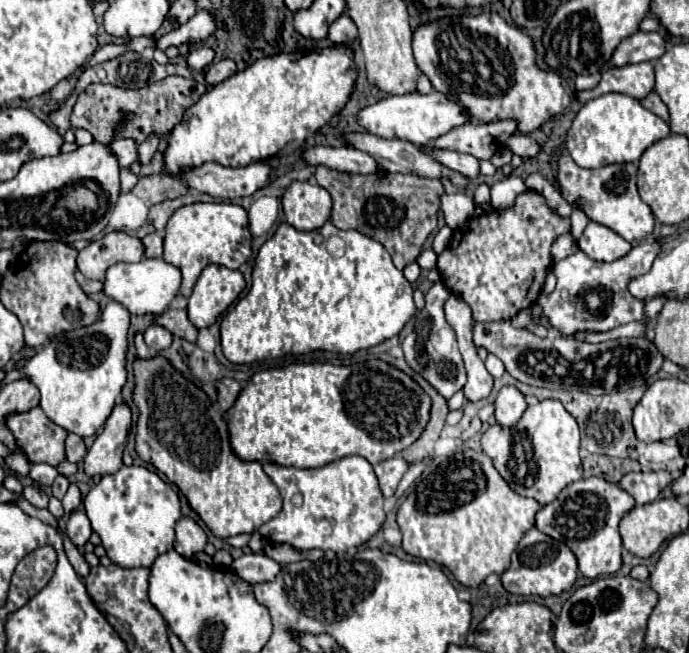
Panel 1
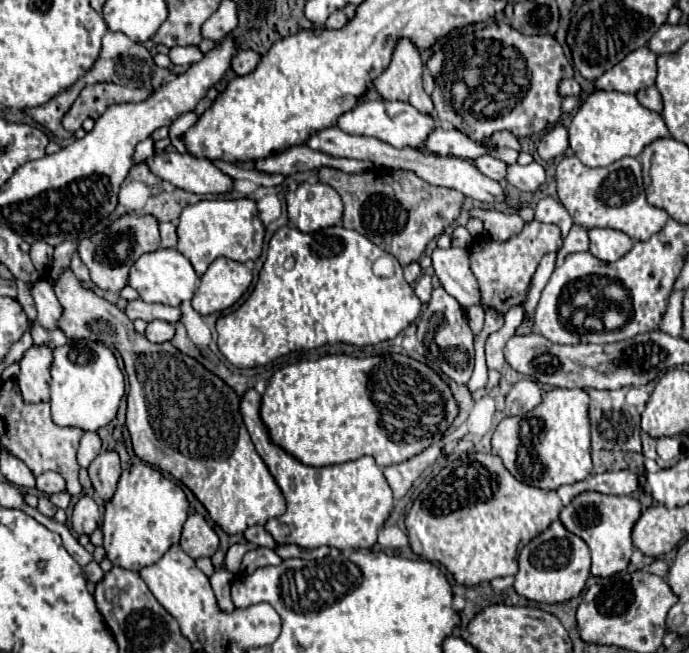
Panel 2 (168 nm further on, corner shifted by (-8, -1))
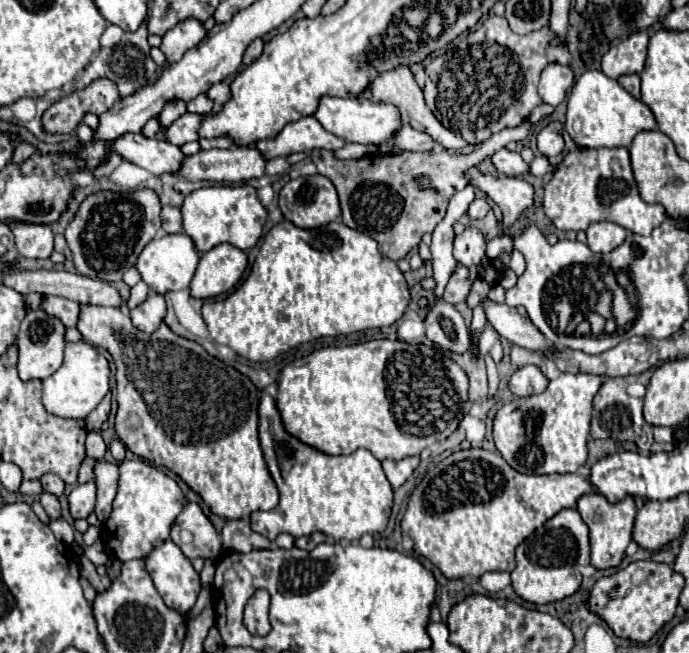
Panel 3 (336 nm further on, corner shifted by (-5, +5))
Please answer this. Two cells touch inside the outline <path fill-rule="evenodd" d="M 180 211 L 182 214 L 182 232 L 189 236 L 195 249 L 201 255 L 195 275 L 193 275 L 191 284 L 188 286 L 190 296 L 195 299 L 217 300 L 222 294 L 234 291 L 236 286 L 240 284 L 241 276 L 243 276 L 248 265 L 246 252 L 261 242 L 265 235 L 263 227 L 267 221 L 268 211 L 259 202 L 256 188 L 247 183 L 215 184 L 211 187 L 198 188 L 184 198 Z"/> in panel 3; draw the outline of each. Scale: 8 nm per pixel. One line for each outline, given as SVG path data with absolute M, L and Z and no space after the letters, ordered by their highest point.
M247 183L198 188L184 198L180 211L182 232L189 236L200 255L219 244L232 244L234 248L247 252L261 242L265 235L263 227L268 211L259 202L256 188Z
M219 244L215 248L211 248L200 257L195 275L188 286L190 296L195 299L217 300L222 294L234 291L236 286L240 284L241 276L247 268L247 260L246 252L234 248L232 244Z

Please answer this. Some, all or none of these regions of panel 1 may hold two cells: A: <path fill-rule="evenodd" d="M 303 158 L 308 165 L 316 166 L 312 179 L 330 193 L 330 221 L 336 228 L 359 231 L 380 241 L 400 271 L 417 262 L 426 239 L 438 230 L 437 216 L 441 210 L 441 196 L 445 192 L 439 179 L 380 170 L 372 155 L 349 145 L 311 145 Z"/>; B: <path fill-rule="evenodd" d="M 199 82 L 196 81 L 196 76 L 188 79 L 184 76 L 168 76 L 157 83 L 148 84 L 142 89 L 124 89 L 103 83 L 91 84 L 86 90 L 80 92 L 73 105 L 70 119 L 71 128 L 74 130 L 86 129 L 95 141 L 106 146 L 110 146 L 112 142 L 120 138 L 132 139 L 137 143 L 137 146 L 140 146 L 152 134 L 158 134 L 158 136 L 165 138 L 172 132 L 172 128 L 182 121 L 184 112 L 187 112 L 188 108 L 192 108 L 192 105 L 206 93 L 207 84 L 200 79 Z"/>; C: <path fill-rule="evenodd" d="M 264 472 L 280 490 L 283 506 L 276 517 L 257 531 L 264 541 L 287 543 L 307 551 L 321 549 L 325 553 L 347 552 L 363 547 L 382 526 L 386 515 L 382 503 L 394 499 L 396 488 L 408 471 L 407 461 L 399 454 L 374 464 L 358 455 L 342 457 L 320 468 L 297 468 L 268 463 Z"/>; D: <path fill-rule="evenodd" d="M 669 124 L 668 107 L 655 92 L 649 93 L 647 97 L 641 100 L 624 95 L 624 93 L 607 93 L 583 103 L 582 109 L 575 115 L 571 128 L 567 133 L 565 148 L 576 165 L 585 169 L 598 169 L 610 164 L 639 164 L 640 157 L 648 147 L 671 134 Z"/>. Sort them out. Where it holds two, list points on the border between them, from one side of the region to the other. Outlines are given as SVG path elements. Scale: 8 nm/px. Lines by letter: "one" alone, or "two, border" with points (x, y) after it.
A: two, border (316, 166), (321, 164), (353, 173), (379, 171)
B: one
C: two, border (373, 466), (379, 490), (387, 501)
D: two, border (640, 100), (641, 104), (668, 124)

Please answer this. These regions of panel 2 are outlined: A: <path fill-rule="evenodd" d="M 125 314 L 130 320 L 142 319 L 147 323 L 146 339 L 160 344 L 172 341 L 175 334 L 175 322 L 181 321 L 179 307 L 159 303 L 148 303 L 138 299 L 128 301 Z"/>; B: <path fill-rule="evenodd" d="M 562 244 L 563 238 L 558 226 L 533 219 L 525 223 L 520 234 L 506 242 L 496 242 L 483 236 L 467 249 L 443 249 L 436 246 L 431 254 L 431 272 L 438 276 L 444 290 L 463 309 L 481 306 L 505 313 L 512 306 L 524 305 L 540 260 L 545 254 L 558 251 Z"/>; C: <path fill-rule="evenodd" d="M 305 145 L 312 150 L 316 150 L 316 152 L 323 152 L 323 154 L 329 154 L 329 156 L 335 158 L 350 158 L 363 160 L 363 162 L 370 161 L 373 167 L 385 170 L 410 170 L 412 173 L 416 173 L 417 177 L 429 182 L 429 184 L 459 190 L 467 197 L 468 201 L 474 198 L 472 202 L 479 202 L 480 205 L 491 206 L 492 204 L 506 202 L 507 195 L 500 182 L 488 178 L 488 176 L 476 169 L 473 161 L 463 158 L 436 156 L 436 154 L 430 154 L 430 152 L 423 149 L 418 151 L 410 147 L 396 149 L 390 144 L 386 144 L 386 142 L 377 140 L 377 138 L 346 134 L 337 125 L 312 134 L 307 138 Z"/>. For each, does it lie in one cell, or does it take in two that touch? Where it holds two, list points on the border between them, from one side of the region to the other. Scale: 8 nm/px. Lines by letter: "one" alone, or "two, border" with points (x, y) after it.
A: two, border (147, 323), (158, 318), (174, 324)
B: two, border (468, 248), (469, 267), (477, 282), (483, 306)
C: one

